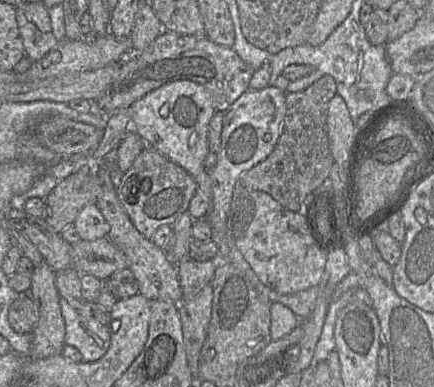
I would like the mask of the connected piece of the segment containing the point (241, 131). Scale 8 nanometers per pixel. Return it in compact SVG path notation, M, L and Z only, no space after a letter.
M268 85L263 89L248 89L228 109L224 111L223 129L221 133L221 147L217 153L217 162L212 170L208 171L212 182L212 199L208 203L208 212L205 220L212 229L211 239L216 245L226 242L229 248L228 261L243 272L252 269L245 261L227 230L227 215L230 208L234 188L241 175L252 167L265 160L275 148L283 131L283 122L286 114L286 92L276 86Z

